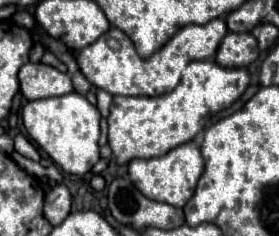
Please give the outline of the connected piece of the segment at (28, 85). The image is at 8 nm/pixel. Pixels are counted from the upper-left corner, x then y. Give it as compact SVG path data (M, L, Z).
M25 63L19 69L19 85L25 99L45 99L73 91L69 75L43 63Z

